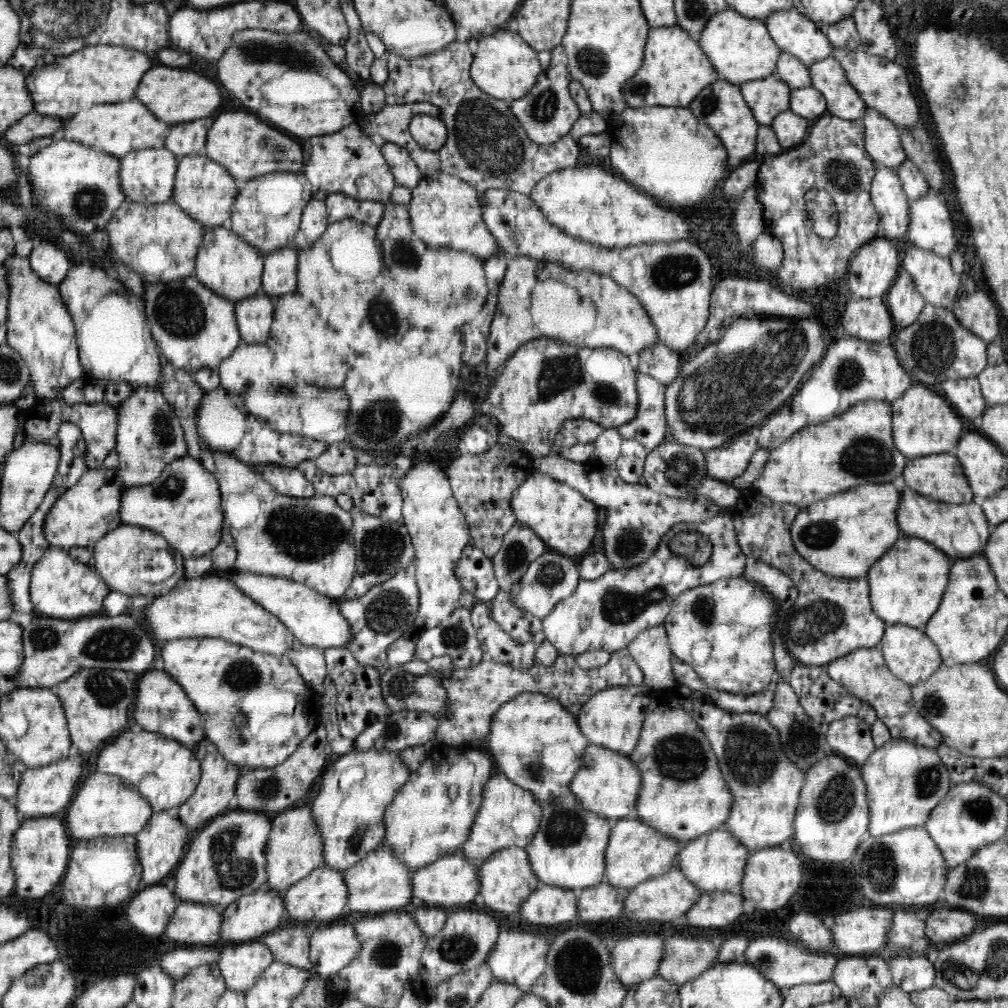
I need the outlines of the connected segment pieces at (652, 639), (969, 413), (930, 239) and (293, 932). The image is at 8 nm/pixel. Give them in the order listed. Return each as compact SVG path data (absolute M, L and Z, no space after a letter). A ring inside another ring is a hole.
M663 625L640 632L627 649L642 669L644 684L654 693L672 691L675 674L670 666L670 655L673 651Z
M978 378L946 380L941 384L940 393L951 404L959 416L974 420L986 408Z
M926 196L909 201L910 222L906 235L921 249L940 252L948 259L956 250L954 228L946 200L942 196Z
M309 926L281 927L262 937L262 942L272 951L273 959L284 964L313 970L309 957L309 937L313 931Z

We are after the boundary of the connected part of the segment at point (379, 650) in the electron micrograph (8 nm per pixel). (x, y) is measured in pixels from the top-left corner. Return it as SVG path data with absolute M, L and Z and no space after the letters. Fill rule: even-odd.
M414 564L400 568L398 573L392 576L387 582L378 584L374 588L370 588L360 598L356 600L345 600L340 602L339 609L341 615L349 624L349 640L345 642L345 647L352 653L352 656L362 666L375 668L380 674L384 674L390 664L387 662L388 647L397 638L402 636L402 633L415 624L415 618L419 609L419 588L417 585L416 567Z

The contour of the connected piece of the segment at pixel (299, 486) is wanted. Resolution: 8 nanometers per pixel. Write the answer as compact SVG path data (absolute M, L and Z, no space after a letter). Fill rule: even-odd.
M266 466L262 468L262 477L269 482L276 492L298 498L316 496L316 489L311 481L306 480L304 473L298 468Z

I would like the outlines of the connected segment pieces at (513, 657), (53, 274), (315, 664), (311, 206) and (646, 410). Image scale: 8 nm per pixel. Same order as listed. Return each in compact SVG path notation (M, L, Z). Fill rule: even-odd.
M479 600L471 608L471 620L486 657L496 662L505 662L518 670L532 668L536 647L544 638L538 633L530 642L522 644L515 641L492 620L489 609L487 602Z
M43 242L32 249L28 259L32 270L42 280L58 285L71 269L69 256L70 253L62 251L61 246Z
M295 640L286 655L301 674L307 688L323 696L325 690L323 682L327 677L327 664L323 649L306 647L305 644Z
M310 199L304 207L294 246L298 250L308 247L327 229L329 223L325 201Z
M638 373L637 378L639 410L630 423L618 427L617 431L623 440L636 440L650 452L662 441L669 439L664 405L667 387L648 375Z

